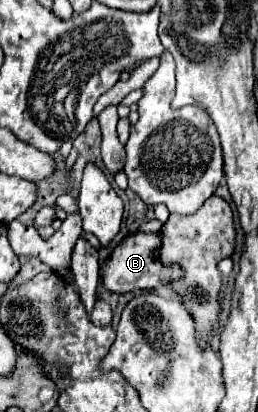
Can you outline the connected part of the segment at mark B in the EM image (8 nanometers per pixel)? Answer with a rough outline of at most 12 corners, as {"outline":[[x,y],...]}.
{"outline":[[132,233],[100,265],[112,293],[178,279],[158,261],[160,233]]}

